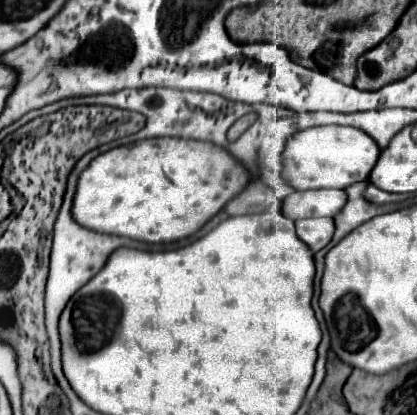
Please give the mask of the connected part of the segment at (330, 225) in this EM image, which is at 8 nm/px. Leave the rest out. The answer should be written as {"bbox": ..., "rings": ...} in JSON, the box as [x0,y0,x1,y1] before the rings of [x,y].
{"bbox":[296,219,334,253],"rings":[[[300,219],[296,221],[296,235],[314,253],[318,253],[330,243],[334,235],[334,221],[332,219]]]}

